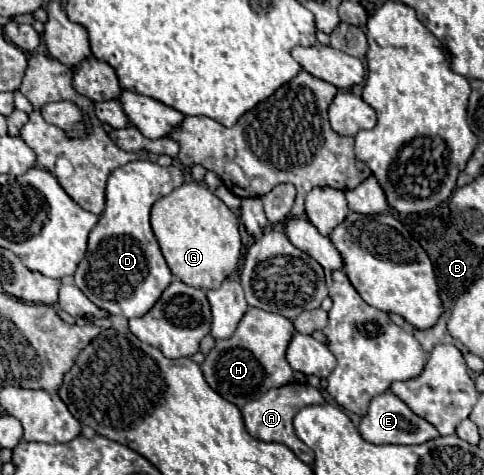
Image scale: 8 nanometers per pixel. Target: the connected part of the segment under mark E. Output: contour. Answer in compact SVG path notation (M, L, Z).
M384 392L376 398L372 398L370 408L366 412L366 416L360 420L360 434L364 440L372 442L372 444L424 444L428 440L438 438L438 430L426 422L424 418L416 416L398 396L394 396L392 392Z

